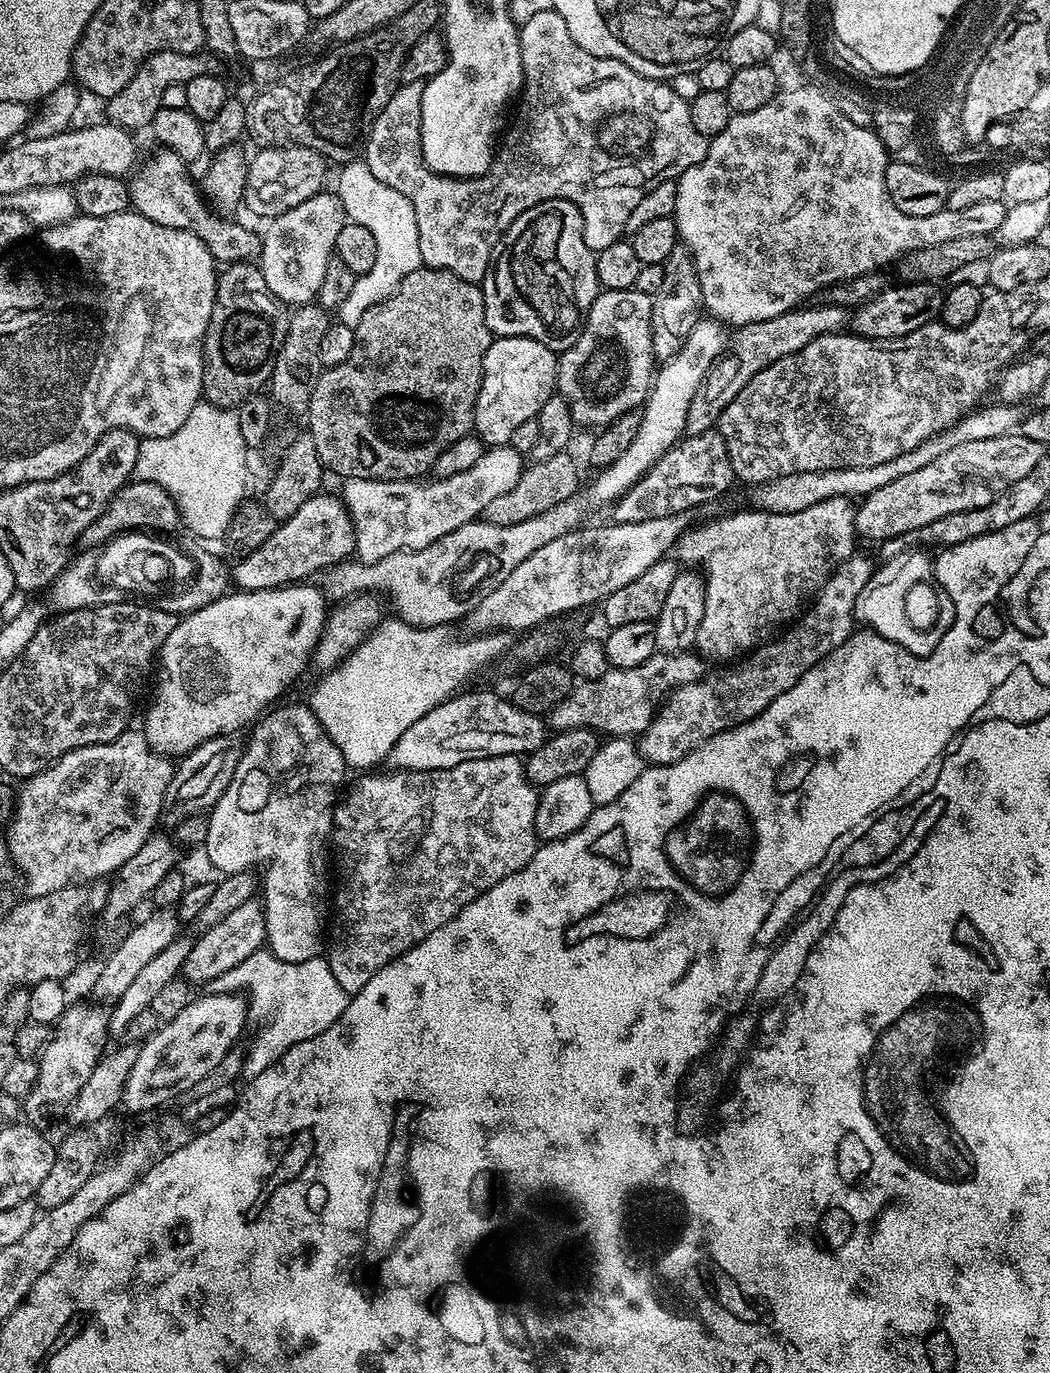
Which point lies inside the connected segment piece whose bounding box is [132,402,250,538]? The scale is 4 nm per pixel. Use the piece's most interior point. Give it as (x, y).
(204, 465)

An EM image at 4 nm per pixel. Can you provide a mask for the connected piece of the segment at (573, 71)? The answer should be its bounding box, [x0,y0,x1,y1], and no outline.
[362,10,710,284]

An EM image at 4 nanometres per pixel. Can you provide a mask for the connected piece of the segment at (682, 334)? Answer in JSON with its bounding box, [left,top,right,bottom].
[651,244,703,362]

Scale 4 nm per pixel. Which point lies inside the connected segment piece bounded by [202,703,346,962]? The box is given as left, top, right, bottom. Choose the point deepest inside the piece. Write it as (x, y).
(277, 811)

